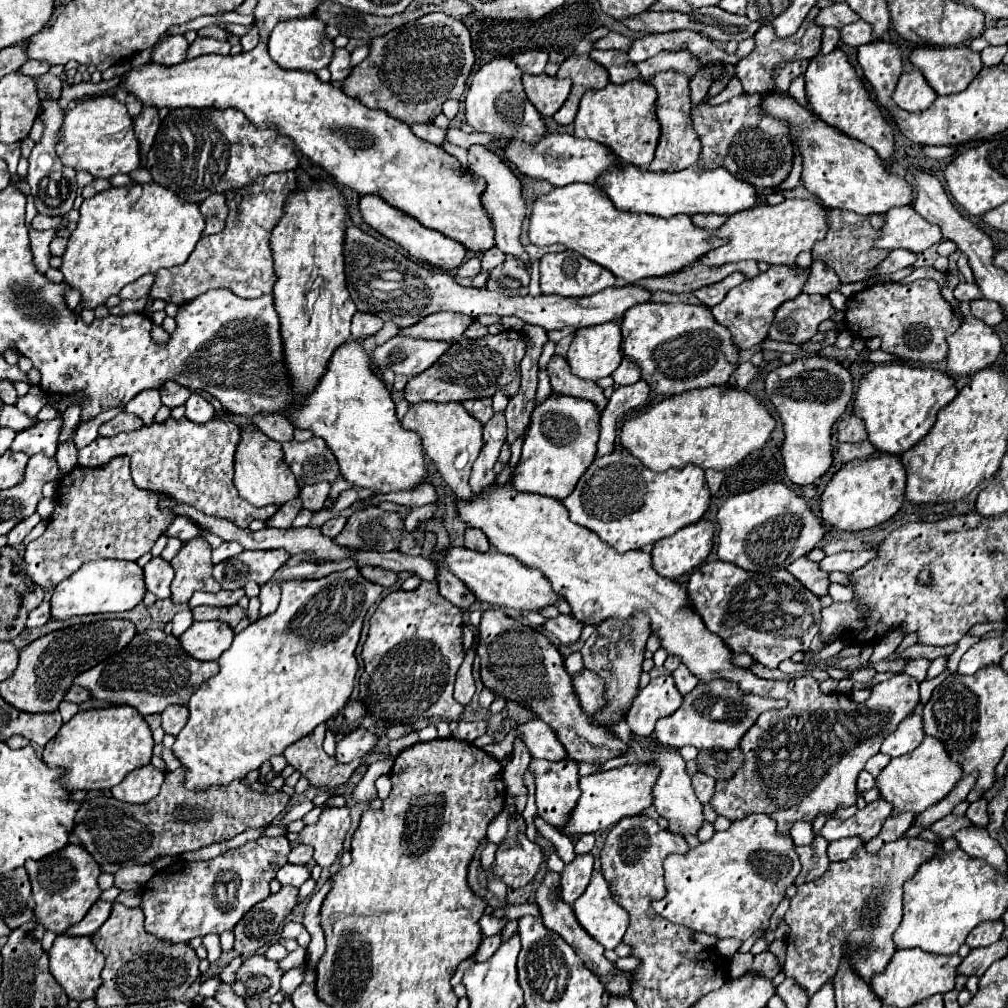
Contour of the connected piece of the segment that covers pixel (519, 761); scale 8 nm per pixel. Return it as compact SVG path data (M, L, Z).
M515 740L515 748L513 748L513 758L511 762L503 768L503 780L507 786L507 794L513 796L517 810L525 808L527 802L527 786L523 782L523 776L527 772L527 766L531 762L531 756L527 752L527 748Z

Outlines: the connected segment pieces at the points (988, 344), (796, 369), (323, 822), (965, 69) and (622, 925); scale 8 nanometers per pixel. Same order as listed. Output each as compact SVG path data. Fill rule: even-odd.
M959 303L960 310L965 314L965 322L955 334L947 338L947 374L955 378L971 376L973 372L993 366L1001 352L999 336L981 320L971 316L968 303Z
M811 356L811 358L797 358L787 366L779 366L771 370L765 378L765 392L767 398L779 412L785 428L785 440L781 446L785 474L793 484L807 486L821 478L833 458L831 458L831 428L833 422L845 412L851 396L853 384L851 374L839 362Z
M327 808L323 810L315 826L305 826L299 832L299 842L315 848L313 860L321 868L329 868L343 848L343 840L349 830L349 808Z
M915 48L909 56L929 86L939 94L955 94L965 90L975 74L983 68L977 52L961 48Z
M595 870L587 890L573 902L579 924L599 942L603 948L613 950L625 934L629 914L613 902L607 882L599 870Z

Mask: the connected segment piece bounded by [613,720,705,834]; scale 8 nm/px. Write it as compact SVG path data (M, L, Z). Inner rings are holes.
M621 720L617 726L613 726L613 734L623 744L627 744L627 748L635 756L637 764L649 764L649 766L659 768L659 776L653 786L653 804L655 804L657 812L669 820L669 830L675 834L695 834L699 830L701 822L705 820L705 816L703 816L703 806L699 806L699 800L693 792L691 776L685 772L685 760L681 758L679 750L673 746L665 746L657 740L653 740L651 746L643 746L641 742L637 742L633 738L625 720Z

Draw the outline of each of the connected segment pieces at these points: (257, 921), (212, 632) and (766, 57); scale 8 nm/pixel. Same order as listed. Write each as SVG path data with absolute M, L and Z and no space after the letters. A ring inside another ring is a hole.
M281 886L277 894L269 894L263 902L253 906L245 918L235 926L235 946L233 950L241 956L255 954L261 946L271 944L277 938L277 930L281 920L293 910L297 904L299 888Z
M193 622L179 636L179 642L195 660L217 660L231 646L233 636L233 630L225 622Z
M815 6L807 14L807 18L801 24L801 28L797 30L797 34L793 34L789 38L777 38L773 34L773 28L769 28L767 24L757 30L757 34L753 36L755 38L755 50L749 56L745 56L743 60L739 60L737 68L735 68L737 70L737 78L741 80L743 90L747 94L767 94L767 92L771 92L775 88L773 74L775 74L775 68L779 64L793 62L793 60L811 60L811 58L815 58L821 52L821 32L823 30L821 30L821 26L817 26L813 22L815 16L817 16L817 12L819 12L819 8Z

